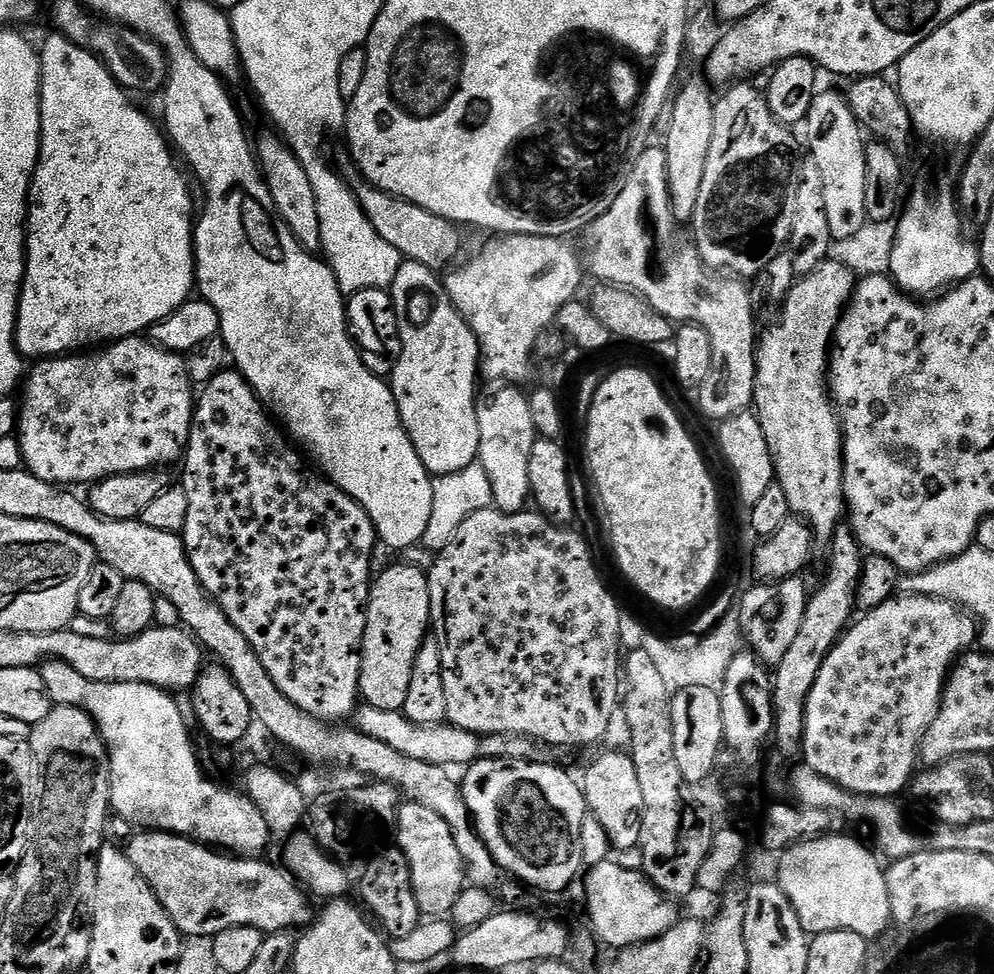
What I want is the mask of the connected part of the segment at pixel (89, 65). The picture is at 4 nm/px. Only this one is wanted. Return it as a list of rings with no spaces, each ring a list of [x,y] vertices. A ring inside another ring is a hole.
[[[53,31],[51,35],[46,37],[44,45],[39,45],[38,48],[40,54],[40,157],[32,170],[32,185],[28,187],[24,284],[20,287],[20,305],[16,311],[16,350],[24,358],[29,358],[28,356],[55,358],[87,349],[89,346],[100,346],[105,342],[125,340],[128,336],[147,333],[159,320],[165,320],[170,314],[177,312],[190,299],[196,282],[192,196],[188,193],[188,184],[180,173],[181,165],[161,125],[157,121],[155,124],[142,109],[132,105],[133,97],[117,84],[103,60],[86,49],[78,47],[74,42],[70,42],[61,32]]]

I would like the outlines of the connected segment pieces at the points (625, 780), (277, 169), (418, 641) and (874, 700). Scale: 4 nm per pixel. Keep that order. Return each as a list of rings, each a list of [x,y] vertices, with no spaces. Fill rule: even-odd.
[[[627,751],[606,752],[598,757],[588,768],[584,780],[582,776],[582,787],[584,790],[584,803],[591,819],[602,822],[602,830],[606,830],[608,840],[613,849],[618,853],[628,852],[640,848],[640,835],[644,829],[644,798],[642,796],[642,785],[638,782],[638,770],[634,770],[634,762]]]
[[[271,135],[262,137],[260,141],[257,139],[254,144],[260,171],[270,190],[270,198],[274,198],[276,212],[280,216],[280,220],[286,222],[290,234],[307,252],[319,253],[322,226],[318,226],[318,202],[314,198],[314,188],[310,186],[310,178],[306,178],[306,170],[279,135]]]
[[[392,564],[373,579],[360,651],[360,694],[364,704],[378,710],[403,709],[406,693],[410,691],[410,674],[414,674],[414,658],[418,658],[418,650],[429,635],[431,619],[430,586],[423,567]]]
[[[897,594],[892,597],[892,599],[882,602],[882,606],[877,608],[867,609],[863,613],[864,617],[857,619],[855,623],[851,625],[845,631],[844,635],[837,640],[836,645],[830,650],[830,654],[826,658],[826,662],[822,662],[822,670],[818,670],[818,678],[814,682],[814,686],[810,690],[810,698],[806,702],[806,718],[804,719],[804,743],[802,745],[802,758],[807,764],[807,767],[812,768],[818,774],[822,774],[822,778],[826,778],[830,782],[834,782],[838,787],[845,788],[848,792],[854,792],[857,796],[891,796],[893,798],[899,797],[900,791],[907,789],[911,785],[914,777],[917,775],[918,767],[916,768],[916,763],[919,765],[922,760],[922,749],[924,747],[924,741],[927,740],[929,732],[931,732],[932,727],[936,724],[936,720],[940,717],[940,705],[944,702],[944,693],[946,691],[946,685],[948,683],[948,678],[952,674],[952,669],[956,667],[957,660],[961,656],[965,655],[977,643],[978,640],[978,621],[971,611],[967,608],[961,608],[959,604],[949,600],[943,596],[929,596],[927,594],[920,594],[921,596],[903,596],[903,594]]]

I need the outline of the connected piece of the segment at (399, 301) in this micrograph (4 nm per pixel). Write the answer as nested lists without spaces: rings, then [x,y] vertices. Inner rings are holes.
[[[404,260],[400,265],[398,274],[394,278],[390,295],[394,302],[394,310],[398,318],[398,326],[400,327],[400,357],[396,363],[396,368],[390,377],[390,387],[396,405],[398,406],[398,414],[402,418],[404,428],[408,431],[410,442],[414,446],[414,450],[418,454],[418,458],[422,462],[422,466],[426,466],[426,470],[433,476],[445,476],[446,474],[454,474],[458,470],[466,470],[466,466],[477,463],[478,460],[478,418],[476,417],[476,406],[478,403],[478,391],[476,392],[476,376],[478,380],[478,369],[480,367],[480,347],[476,341],[476,335],[470,330],[470,326],[462,318],[462,314],[452,305],[452,299],[448,297],[448,292],[444,288],[441,277],[433,269],[422,266],[413,260]]]

